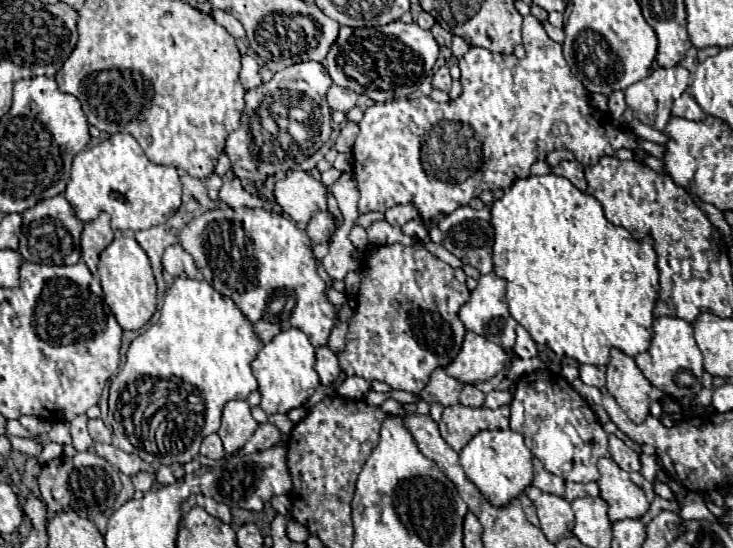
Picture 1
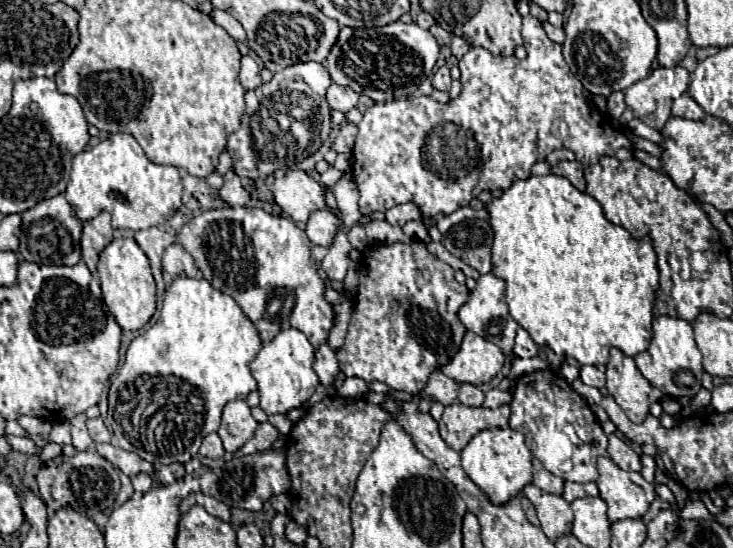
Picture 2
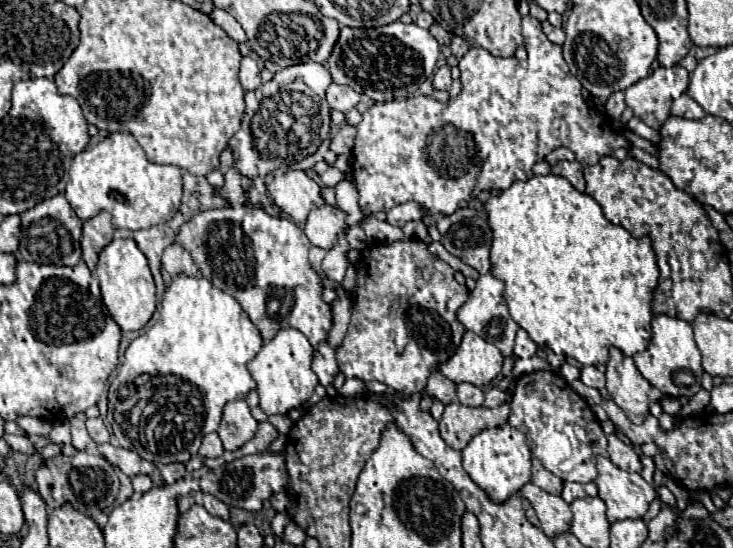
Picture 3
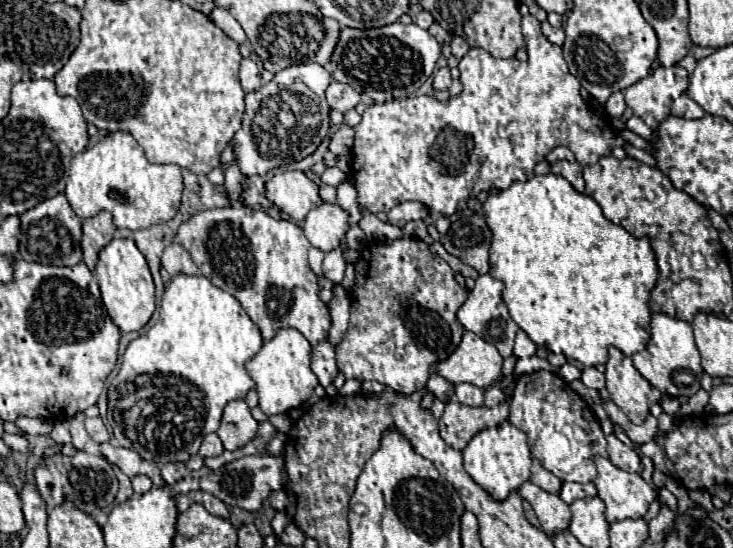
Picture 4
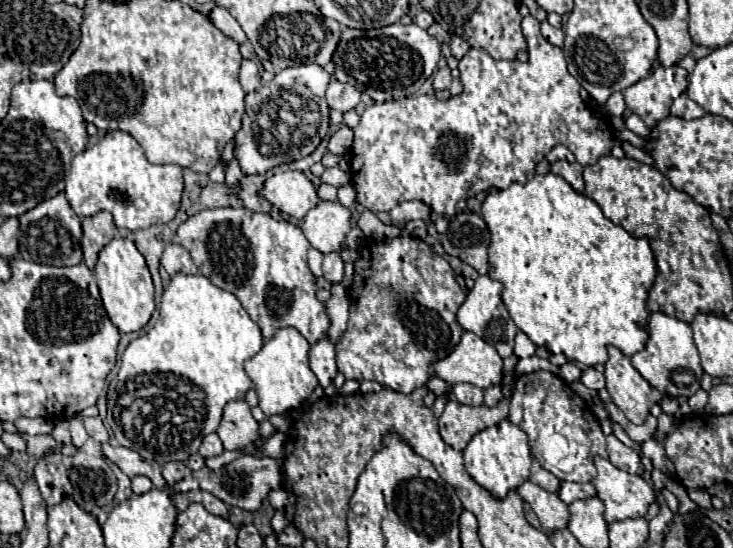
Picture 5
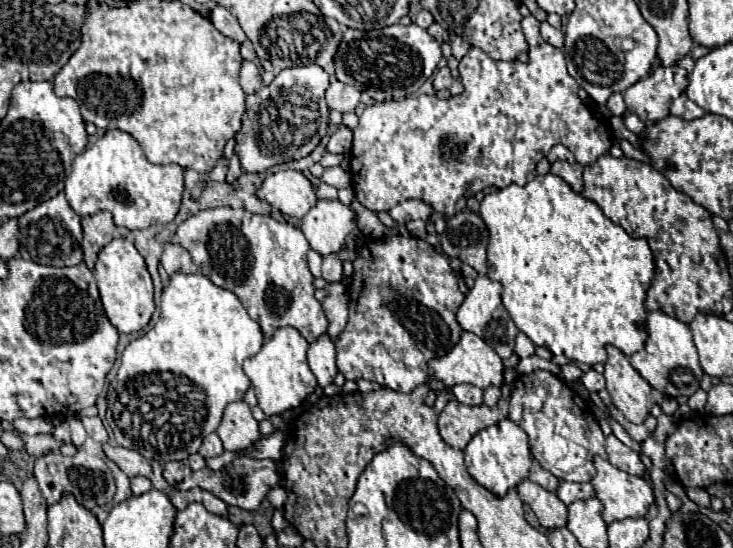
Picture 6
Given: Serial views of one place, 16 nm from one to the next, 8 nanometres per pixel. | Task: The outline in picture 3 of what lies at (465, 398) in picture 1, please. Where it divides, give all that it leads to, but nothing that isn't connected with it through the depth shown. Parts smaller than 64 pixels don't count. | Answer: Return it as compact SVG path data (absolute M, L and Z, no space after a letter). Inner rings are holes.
M458 384L456 398L458 398L458 402L462 402L466 406L482 406L484 392L474 384Z

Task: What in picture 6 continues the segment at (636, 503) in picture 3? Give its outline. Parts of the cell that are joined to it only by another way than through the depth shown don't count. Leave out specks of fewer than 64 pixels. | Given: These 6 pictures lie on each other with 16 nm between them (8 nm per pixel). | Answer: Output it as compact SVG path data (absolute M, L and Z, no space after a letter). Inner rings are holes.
M600 456L594 458L594 466L596 466L596 476L590 480L590 484L594 486L594 496L604 506L602 520L606 524L610 524L614 520L624 520L624 518L642 518L648 512L650 504L654 504L652 486L644 478L630 476L630 474L618 470L606 458L600 458Z

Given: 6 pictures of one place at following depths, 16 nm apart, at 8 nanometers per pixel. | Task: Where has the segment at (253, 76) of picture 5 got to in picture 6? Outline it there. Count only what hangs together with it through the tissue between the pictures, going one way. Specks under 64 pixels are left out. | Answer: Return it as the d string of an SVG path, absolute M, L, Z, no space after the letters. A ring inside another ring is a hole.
M242 62L242 70L240 70L240 86L246 94L256 94L262 88L262 78L260 78L260 70L254 62Z

